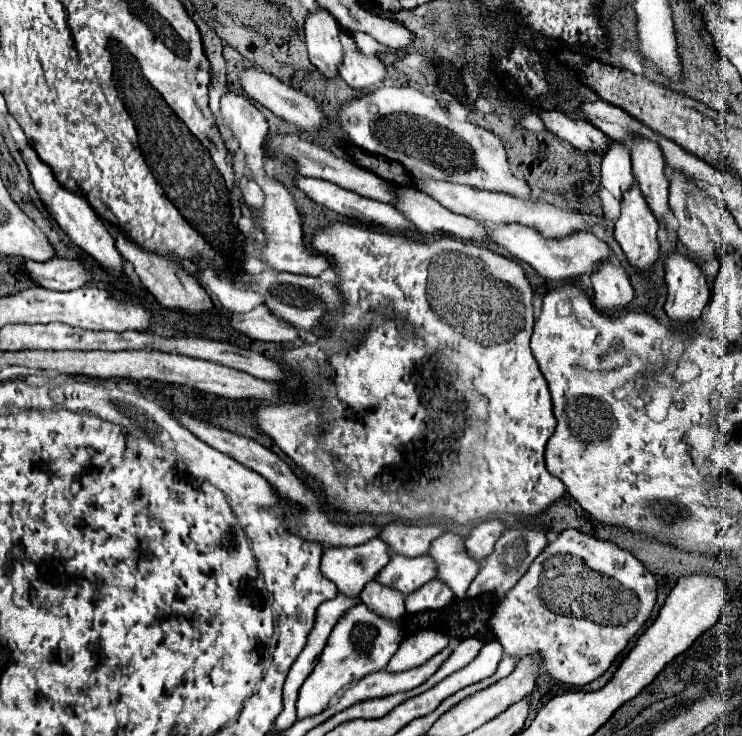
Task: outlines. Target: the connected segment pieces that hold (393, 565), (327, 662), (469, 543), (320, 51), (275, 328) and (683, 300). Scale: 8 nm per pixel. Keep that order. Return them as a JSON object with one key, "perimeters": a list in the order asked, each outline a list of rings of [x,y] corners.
{"perimeters":[[[[391,556],[389,564],[377,574],[377,582],[389,588],[399,590],[403,596],[419,590],[423,584],[435,578],[435,564],[425,556],[407,558],[407,556]]],[[[355,604],[349,608],[339,622],[335,624],[329,642],[323,648],[323,654],[319,656],[319,662],[315,670],[309,674],[309,678],[303,682],[299,690],[299,700],[297,700],[297,718],[309,718],[319,712],[323,712],[329,704],[329,700],[347,684],[353,680],[359,680],[371,672],[383,670],[391,656],[397,652],[399,644],[403,640],[403,630],[401,622],[391,622],[385,620],[377,614],[373,614],[365,604]]],[[[487,520],[481,522],[479,526],[475,526],[469,534],[469,538],[465,540],[465,550],[467,554],[477,560],[483,562],[483,558],[487,558],[493,552],[493,546],[497,542],[497,538],[503,534],[503,524],[499,520]]],[[[317,8],[305,18],[305,42],[309,58],[325,78],[337,76],[337,66],[343,58],[339,42],[339,24],[325,8]]],[[[261,304],[243,314],[231,314],[229,326],[239,334],[245,334],[253,340],[265,342],[295,342],[299,338],[295,328],[285,328],[285,322],[271,314],[271,310]]],[[[671,252],[665,258],[665,282],[669,288],[665,304],[669,318],[681,324],[699,320],[711,298],[711,292],[697,262],[679,252]]]]}

